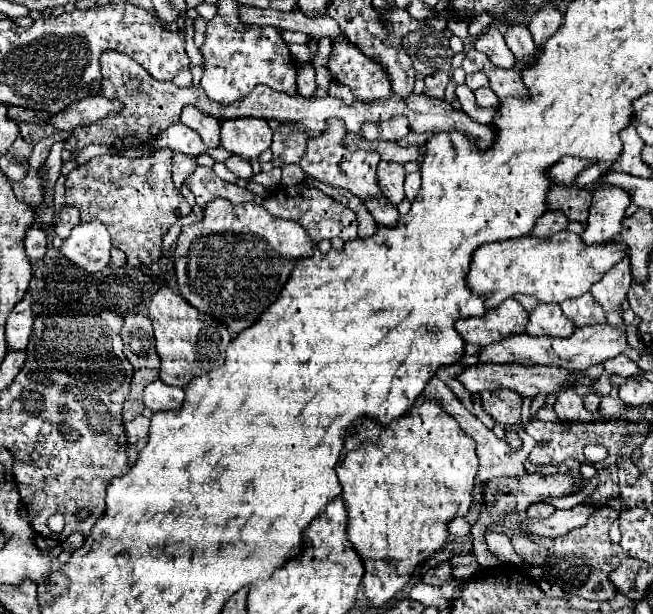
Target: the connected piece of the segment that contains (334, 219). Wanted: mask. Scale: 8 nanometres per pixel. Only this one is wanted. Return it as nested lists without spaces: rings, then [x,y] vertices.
[[[307,184],[283,186],[281,190],[277,186],[275,190],[271,190],[271,196],[265,200],[263,208],[271,216],[299,222],[307,230],[307,234],[311,236],[313,242],[319,242],[323,238],[327,238],[327,240],[341,238],[343,242],[357,238],[357,220],[355,220],[355,214],[347,206],[341,206],[339,202],[335,202],[333,198],[329,198],[327,194],[323,194],[321,190],[309,188]]]

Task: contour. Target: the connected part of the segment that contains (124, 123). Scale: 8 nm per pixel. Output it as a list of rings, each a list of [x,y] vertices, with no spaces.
[[[113,50],[103,52],[101,74],[103,74],[103,82],[97,94],[109,100],[119,100],[123,104],[123,110],[113,112],[95,124],[75,128],[65,142],[67,150],[81,150],[83,146],[89,146],[89,144],[99,144],[99,146],[107,146],[115,150],[127,150],[127,148],[139,148],[143,144],[151,144],[163,130],[179,122],[181,110],[185,108],[185,104],[193,104],[195,108],[211,116],[219,114],[219,104],[209,100],[201,86],[177,88],[173,82],[159,82],[151,78],[143,70],[141,64],[137,64],[125,54],[119,54]]]

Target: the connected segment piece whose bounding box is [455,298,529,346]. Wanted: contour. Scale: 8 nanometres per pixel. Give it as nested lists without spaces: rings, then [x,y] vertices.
[[[511,298],[499,304],[499,308],[487,310],[485,316],[457,320],[455,330],[465,342],[487,346],[491,342],[499,342],[511,332],[525,332],[527,322],[529,314],[519,306],[519,302]]]

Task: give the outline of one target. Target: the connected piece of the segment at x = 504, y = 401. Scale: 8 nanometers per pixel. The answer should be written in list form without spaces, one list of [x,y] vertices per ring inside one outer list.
[[[501,388],[493,392],[481,392],[479,396],[495,422],[503,426],[515,426],[521,422],[521,396],[517,392]]]

